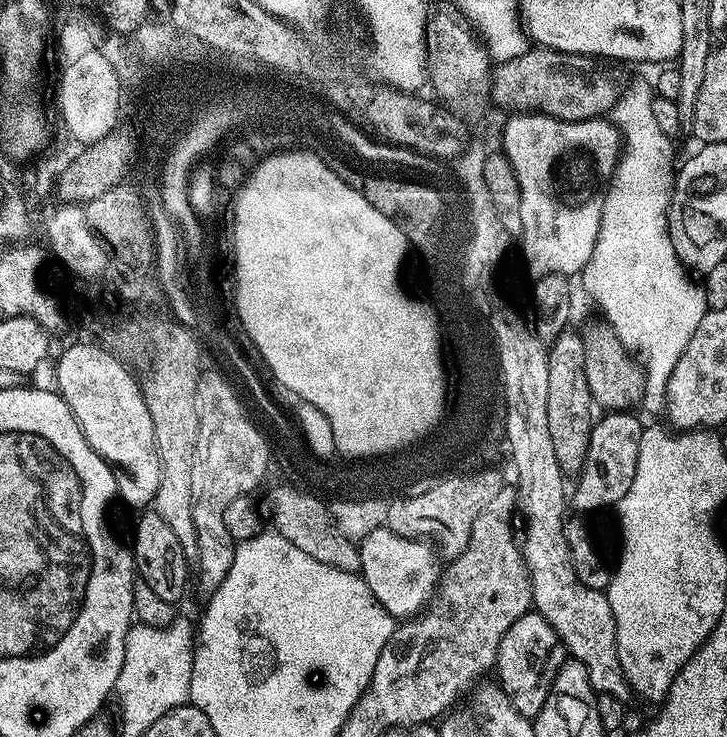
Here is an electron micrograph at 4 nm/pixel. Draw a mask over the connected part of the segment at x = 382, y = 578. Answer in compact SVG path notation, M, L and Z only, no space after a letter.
M375 528L358 545L360 571L374 598L393 618L410 618L428 602L438 582L438 558L420 540L402 538L388 528Z

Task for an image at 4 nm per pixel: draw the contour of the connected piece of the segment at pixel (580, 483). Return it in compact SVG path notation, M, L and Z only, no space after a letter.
M612 410L604 417L597 419L592 425L590 434L590 446L586 450L586 458L582 470L575 477L576 489L570 492L570 504L575 511L580 514L592 514L599 508L608 508L619 505L622 498L626 498L626 490L630 490L630 482L634 482L634 470L638 470L638 442L642 438L645 425L640 424L640 420L628 410Z

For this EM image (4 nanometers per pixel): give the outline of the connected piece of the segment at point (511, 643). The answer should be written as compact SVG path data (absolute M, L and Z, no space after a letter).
M530 610L502 634L494 665L494 676L500 689L514 702L522 715L534 718L542 710L554 682L557 670L566 659L566 649L550 622L535 610Z

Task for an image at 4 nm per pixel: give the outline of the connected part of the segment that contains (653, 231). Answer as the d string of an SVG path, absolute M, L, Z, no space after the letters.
M636 80L628 89L617 95L610 109L610 120L622 141L622 155L615 161L614 171L607 181L602 206L602 218L594 254L578 280L584 283L588 296L604 311L607 323L615 330L616 336L629 352L638 357L644 370L643 407L660 412L664 406L665 387L670 374L678 364L686 342L698 330L705 312L709 311L703 287L688 281L689 269L676 256L674 242L668 233L668 201L672 199L674 164L672 168L673 141L662 130L658 130L650 102L654 89L644 80Z

